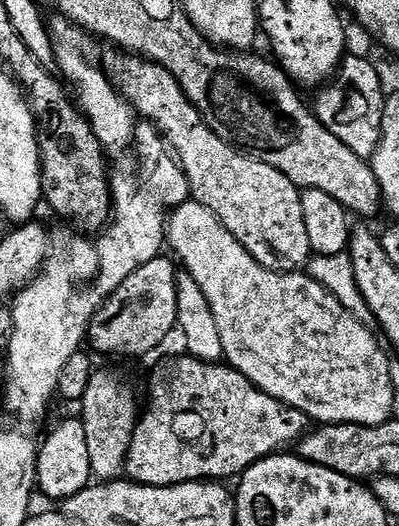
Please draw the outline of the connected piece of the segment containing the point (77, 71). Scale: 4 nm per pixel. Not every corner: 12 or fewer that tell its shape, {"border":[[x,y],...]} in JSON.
{"border":[[81,31],[50,34],[54,62],[103,149],[129,149],[138,125]]}

